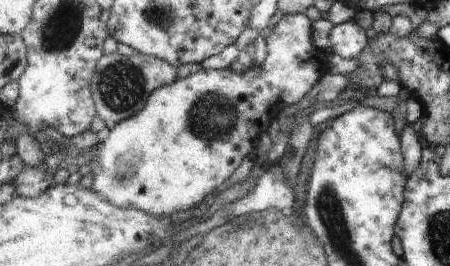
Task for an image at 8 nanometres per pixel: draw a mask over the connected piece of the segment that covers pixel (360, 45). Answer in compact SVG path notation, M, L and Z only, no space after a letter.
M356 21L334 25L329 34L330 45L326 54L336 53L342 58L356 58L368 45L366 32Z

